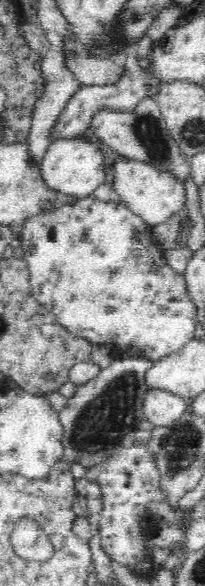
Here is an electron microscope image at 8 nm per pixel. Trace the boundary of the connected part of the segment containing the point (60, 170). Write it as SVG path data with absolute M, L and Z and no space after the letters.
M90 136L77 137L74 139L64 139L52 141L44 151L44 156L39 162L39 175L44 186L52 192L69 196L70 198L81 199L93 194L94 190L106 182L105 159L102 154L101 145Z

